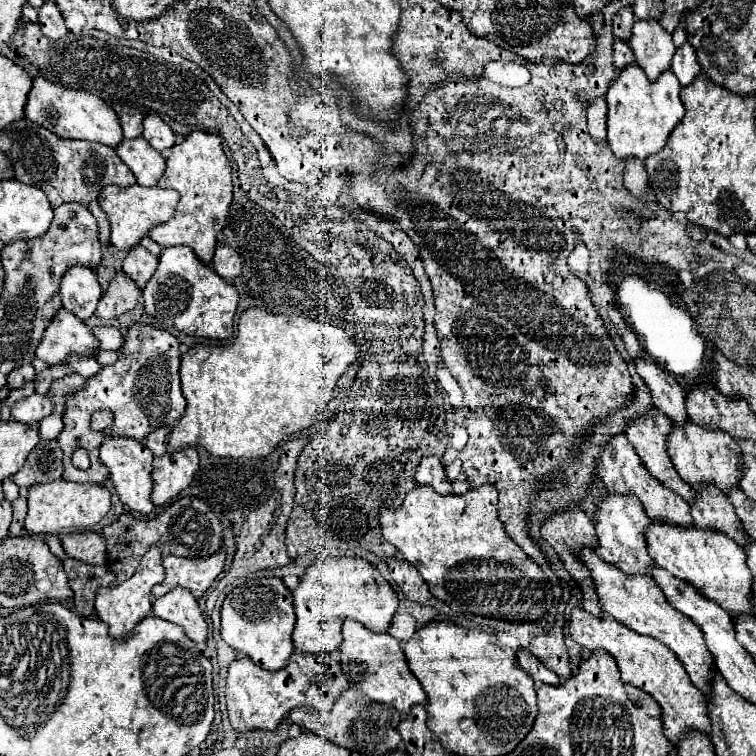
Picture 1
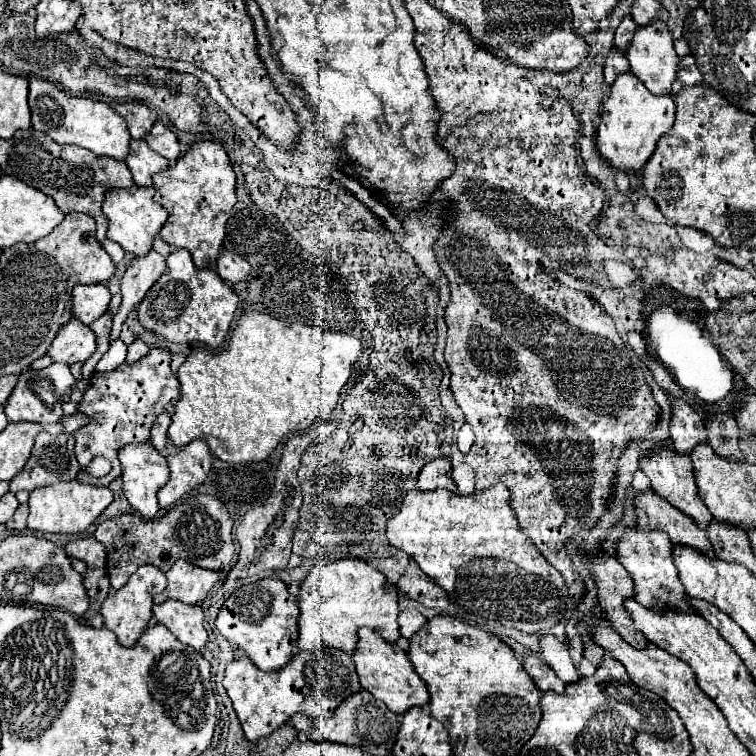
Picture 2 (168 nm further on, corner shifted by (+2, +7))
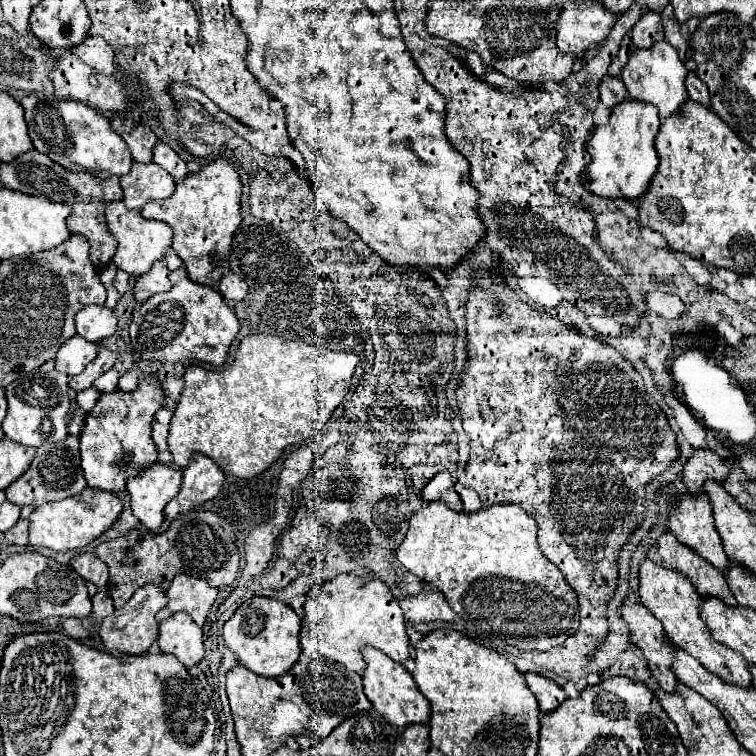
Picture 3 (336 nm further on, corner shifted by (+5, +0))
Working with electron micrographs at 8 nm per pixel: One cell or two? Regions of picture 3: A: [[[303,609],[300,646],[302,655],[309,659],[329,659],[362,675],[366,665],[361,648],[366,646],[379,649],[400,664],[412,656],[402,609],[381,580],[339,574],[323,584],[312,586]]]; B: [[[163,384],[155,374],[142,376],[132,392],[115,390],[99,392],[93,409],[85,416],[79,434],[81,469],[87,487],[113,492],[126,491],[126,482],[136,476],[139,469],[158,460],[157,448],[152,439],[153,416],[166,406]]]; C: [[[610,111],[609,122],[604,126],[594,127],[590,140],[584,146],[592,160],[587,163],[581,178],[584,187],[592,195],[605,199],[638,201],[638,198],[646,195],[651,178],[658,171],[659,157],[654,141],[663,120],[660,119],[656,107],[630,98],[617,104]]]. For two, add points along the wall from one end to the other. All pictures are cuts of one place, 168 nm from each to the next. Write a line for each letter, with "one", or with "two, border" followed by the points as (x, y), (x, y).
A: one
B: one
C: one

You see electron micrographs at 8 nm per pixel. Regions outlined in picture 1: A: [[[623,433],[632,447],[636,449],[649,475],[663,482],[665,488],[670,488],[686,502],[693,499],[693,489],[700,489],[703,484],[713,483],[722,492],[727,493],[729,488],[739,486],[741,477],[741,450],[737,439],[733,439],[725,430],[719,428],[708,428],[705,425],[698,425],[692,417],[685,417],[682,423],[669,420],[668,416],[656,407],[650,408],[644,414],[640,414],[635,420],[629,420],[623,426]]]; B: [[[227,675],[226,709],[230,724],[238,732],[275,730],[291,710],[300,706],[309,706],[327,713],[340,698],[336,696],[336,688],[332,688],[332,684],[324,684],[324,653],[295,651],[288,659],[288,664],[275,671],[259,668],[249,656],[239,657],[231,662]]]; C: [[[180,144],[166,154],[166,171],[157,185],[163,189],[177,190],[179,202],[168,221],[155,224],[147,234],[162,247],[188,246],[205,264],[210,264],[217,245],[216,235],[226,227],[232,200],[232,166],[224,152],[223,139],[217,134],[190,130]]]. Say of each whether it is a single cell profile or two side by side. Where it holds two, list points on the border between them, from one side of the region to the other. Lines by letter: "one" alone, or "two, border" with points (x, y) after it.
A: two, border (673, 421), (669, 425), (665, 438), (668, 458), (677, 474), (693, 488)
B: one
C: one

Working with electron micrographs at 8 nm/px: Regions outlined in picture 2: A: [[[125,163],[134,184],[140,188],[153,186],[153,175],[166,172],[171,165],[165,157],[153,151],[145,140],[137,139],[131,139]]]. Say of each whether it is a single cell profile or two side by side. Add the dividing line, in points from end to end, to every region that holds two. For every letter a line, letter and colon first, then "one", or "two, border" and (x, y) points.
A: one

